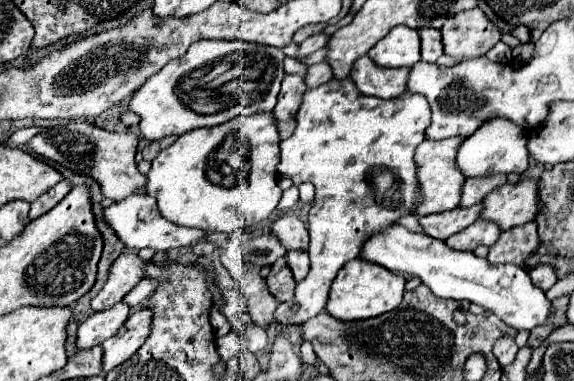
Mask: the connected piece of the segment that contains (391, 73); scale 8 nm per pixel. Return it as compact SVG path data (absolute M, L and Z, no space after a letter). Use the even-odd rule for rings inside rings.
M369 56L355 60L349 78L355 82L363 96L375 98L395 98L407 90L409 68L381 68L375 66Z

